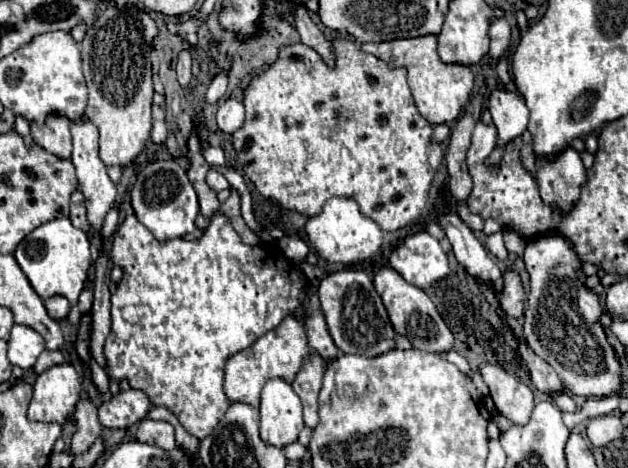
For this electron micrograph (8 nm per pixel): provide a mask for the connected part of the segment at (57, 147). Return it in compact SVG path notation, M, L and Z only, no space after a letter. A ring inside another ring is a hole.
M49 114L47 120L39 124L31 124L31 136L39 146L43 146L47 152L69 158L71 156L71 134L69 134L69 120L61 114Z

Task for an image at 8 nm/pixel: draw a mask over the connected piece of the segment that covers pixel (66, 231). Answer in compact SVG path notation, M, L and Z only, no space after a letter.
M69 218L51 220L39 228L35 228L29 236L13 252L17 264L29 278L33 290L45 300L49 296L65 296L71 306L77 306L79 294L87 280L87 272L91 268L91 244L83 230L75 228Z

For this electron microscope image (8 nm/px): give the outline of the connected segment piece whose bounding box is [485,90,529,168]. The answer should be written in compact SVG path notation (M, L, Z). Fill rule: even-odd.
M495 90L489 94L489 112L497 128L497 144L485 164L497 168L503 160L505 146L525 132L529 122L529 110L517 92Z

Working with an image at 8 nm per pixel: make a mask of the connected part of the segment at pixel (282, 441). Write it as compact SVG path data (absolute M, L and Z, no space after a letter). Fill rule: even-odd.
M269 380L261 390L261 440L267 446L285 448L297 442L303 426L301 400L291 384Z

